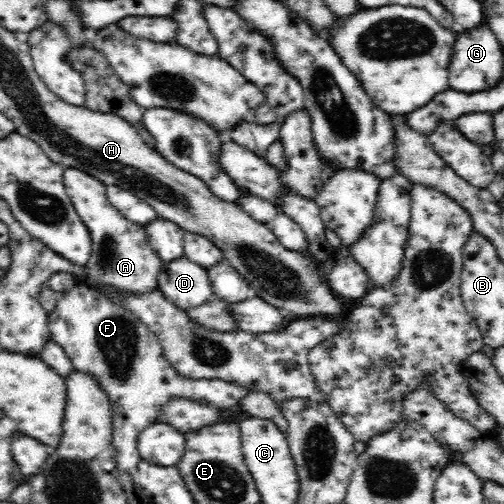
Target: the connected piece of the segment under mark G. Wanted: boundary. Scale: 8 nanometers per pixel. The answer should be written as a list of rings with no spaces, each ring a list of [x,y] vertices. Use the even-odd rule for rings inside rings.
[[[480,22],[478,26],[468,30],[457,30],[452,50],[449,89],[471,95],[495,88],[502,81],[502,47],[486,22]]]

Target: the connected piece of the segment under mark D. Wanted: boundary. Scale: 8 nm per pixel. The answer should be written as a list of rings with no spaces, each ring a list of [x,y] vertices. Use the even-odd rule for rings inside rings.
[[[188,257],[165,261],[158,275],[159,289],[184,311],[213,299],[208,271]]]

